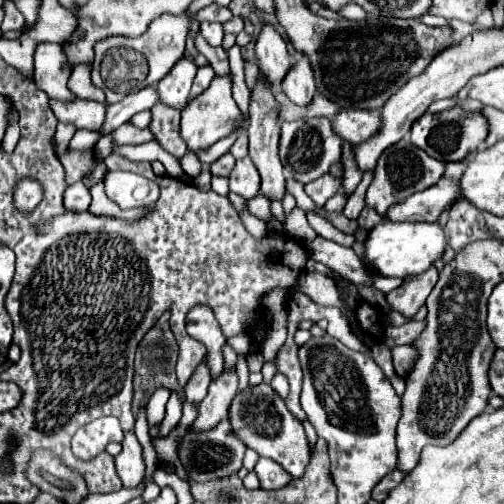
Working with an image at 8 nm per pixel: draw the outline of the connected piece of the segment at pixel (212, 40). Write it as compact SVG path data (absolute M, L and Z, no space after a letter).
M202 22L200 30L202 30L202 34L204 34L204 38L206 38L206 42L210 46L222 46L222 38L224 38L222 24L218 24L218 22Z

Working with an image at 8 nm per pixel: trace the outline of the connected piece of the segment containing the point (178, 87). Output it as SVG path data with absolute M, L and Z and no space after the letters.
M188 58L176 62L176 66L158 82L160 104L168 104L168 108L176 108L178 112L184 112L190 100L190 88L196 70L198 70L196 64Z

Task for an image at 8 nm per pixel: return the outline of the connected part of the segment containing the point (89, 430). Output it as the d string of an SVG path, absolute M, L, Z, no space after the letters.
M104 416L98 418L90 424L86 424L84 428L80 428L74 438L72 438L72 452L82 458L88 460L96 454L100 454L108 442L122 442L124 434L120 428L120 420L116 420L114 416Z

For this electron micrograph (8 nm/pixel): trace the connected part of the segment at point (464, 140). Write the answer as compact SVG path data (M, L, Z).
M452 108L440 114L426 112L412 124L412 136L410 142L418 148L422 148L428 156L442 160L442 162L460 162L468 154L476 152L476 148L484 142L488 134L488 124L482 114L470 114L464 108Z

